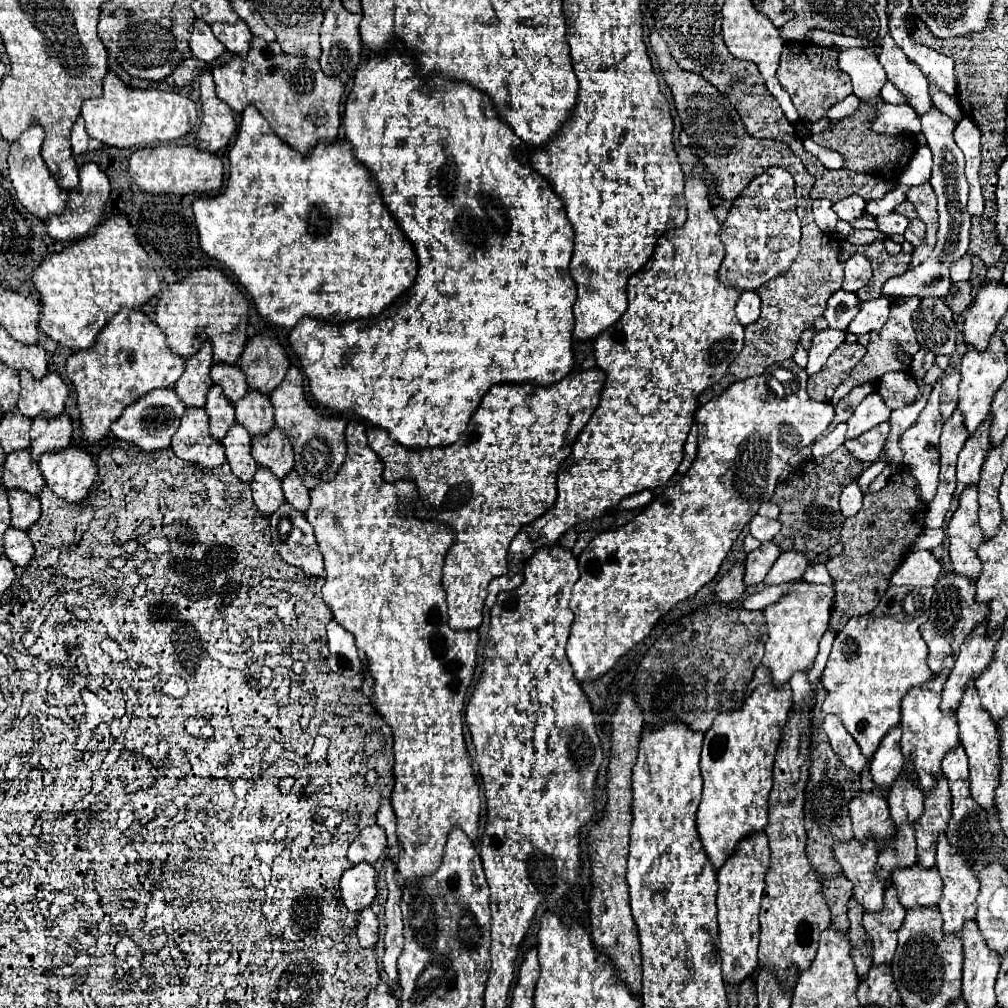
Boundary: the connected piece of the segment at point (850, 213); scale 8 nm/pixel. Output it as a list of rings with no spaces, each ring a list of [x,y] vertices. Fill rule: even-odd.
[[[847,196],[839,202],[835,202],[833,210],[841,220],[853,222],[855,218],[859,218],[863,214],[865,205],[866,202],[860,196]]]

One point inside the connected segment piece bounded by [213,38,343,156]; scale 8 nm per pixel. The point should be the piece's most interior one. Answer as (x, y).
(301, 104)

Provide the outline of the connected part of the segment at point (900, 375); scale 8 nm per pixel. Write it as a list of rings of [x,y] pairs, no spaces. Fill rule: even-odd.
[[[891,372],[879,380],[877,392],[891,410],[897,410],[917,400],[919,386],[909,372]]]

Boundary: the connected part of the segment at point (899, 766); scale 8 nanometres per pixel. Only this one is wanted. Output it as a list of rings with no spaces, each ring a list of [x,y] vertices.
[[[895,726],[895,730],[889,730],[889,734],[883,738],[879,750],[871,760],[871,776],[879,788],[891,788],[891,784],[903,772],[905,758],[899,750],[899,738],[899,726]]]

